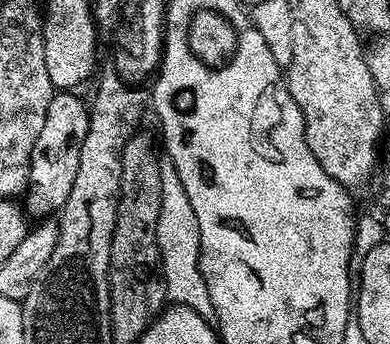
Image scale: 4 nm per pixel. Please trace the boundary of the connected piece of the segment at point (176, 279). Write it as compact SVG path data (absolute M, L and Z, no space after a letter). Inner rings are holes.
M161 160L162 167L162 211L160 212L160 254L162 255L162 271L168 292L168 301L173 305L185 305L198 315L209 319L215 318L216 312L210 303L210 291L206 291L206 279L202 279L200 270L200 232L198 218L194 215L194 207L190 207L190 199L186 196L186 187L182 187L182 179L178 179L178 171L171 161Z

